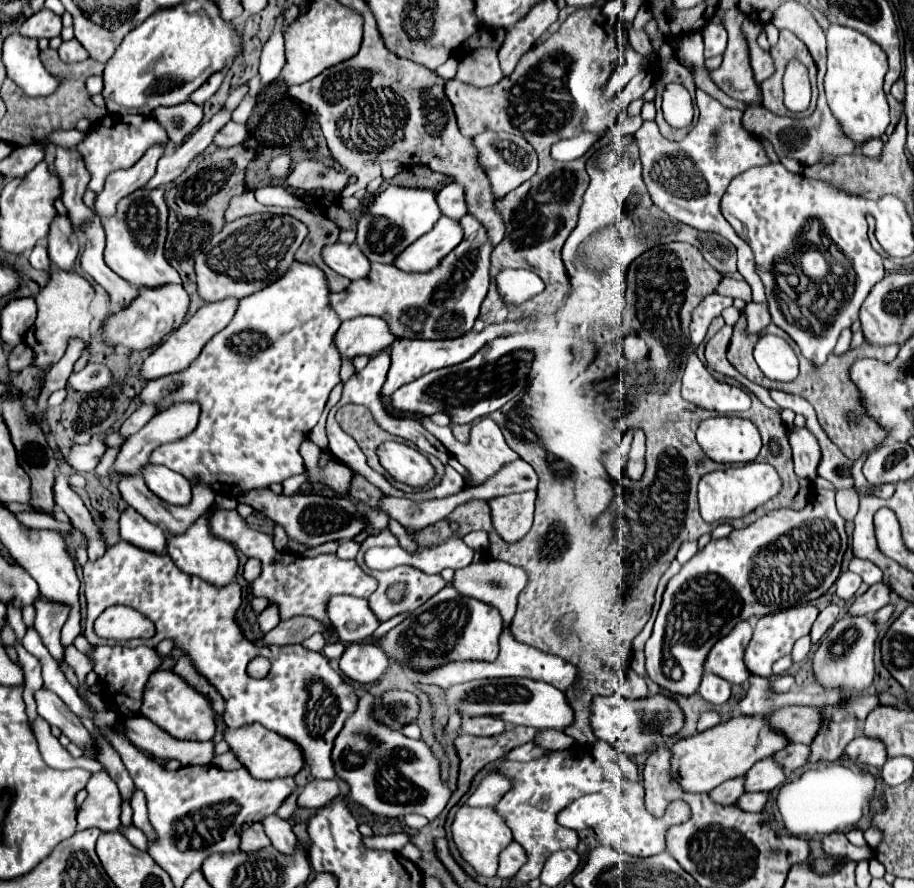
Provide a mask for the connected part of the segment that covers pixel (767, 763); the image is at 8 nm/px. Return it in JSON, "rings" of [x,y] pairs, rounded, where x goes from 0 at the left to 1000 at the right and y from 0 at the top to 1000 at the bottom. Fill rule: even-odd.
{"rings":[[[845,852],[834,855],[814,873],[814,891],[845,891],[860,882],[860,868],[845,857]]]}

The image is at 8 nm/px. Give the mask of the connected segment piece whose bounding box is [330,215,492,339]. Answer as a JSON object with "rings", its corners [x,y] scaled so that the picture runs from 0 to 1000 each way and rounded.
{"rings":[[[508,242],[508,247],[503,247],[503,253],[508,260],[508,269],[503,271],[503,276],[497,283],[492,283],[488,287],[488,292],[484,292],[484,296],[477,303],[473,303],[468,307],[442,307],[431,298],[407,296],[407,305],[400,314],[385,316],[381,321],[381,325],[374,330],[361,330],[361,346],[368,350],[368,355],[374,361],[381,361],[381,359],[387,359],[394,355],[418,357],[433,380],[446,380],[446,382],[505,380],[508,375],[512,375],[516,370],[516,366],[523,357],[525,343],[534,330],[534,321],[536,321],[534,303],[536,303],[538,280],[534,278],[534,267],[530,265],[530,256],[525,256],[525,251],[521,251],[521,247],[516,247],[516,242]]]}

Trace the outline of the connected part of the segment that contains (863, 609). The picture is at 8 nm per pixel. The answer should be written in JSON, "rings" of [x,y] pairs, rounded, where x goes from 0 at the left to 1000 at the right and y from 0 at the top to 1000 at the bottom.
{"rings":[[[958,657],[954,659],[945,670],[937,672],[934,679],[928,686],[928,693],[956,693],[961,686],[965,686],[967,681],[972,681],[974,677],[974,663],[969,657]]]}

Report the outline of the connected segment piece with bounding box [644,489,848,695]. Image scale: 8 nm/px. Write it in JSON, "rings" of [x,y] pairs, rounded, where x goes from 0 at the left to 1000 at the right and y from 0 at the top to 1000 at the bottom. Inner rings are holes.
{"rings":[[[895,553],[891,564],[886,564],[877,575],[867,573],[847,573],[825,587],[823,591],[801,598],[792,607],[777,609],[764,625],[759,625],[740,650],[733,652],[724,684],[720,688],[716,711],[707,722],[707,758],[722,774],[744,780],[757,783],[761,780],[768,758],[770,744],[779,726],[796,715],[805,702],[816,699],[821,695],[834,695],[847,690],[851,686],[860,686],[867,681],[882,679],[884,675],[895,675],[902,666],[910,661],[919,645],[921,625],[926,620],[928,607],[923,598],[923,584],[915,575],[912,553]],[[737,749],[746,753],[746,762],[737,765]]]}

